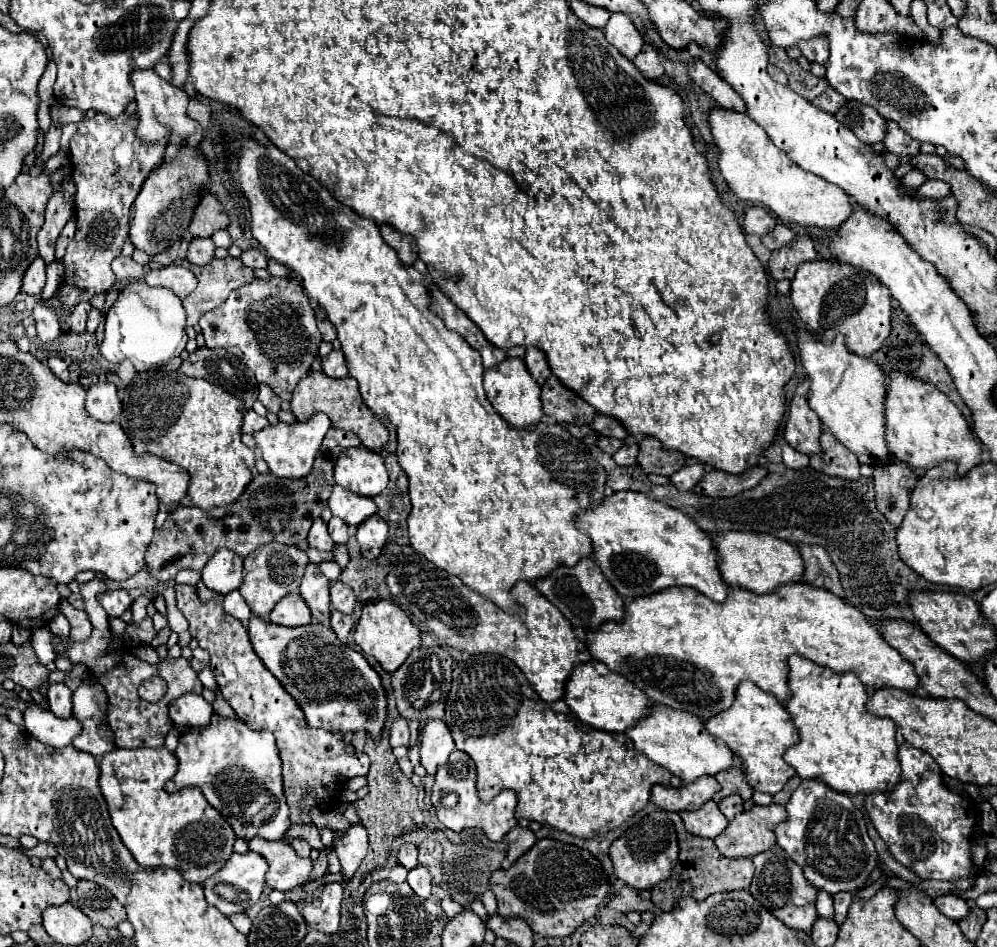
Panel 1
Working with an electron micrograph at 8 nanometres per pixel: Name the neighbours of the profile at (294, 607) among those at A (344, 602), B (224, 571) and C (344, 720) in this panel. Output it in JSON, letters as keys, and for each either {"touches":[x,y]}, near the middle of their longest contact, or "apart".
{"A":"apart","B":"apart","C":{"touches":[287,625]}}

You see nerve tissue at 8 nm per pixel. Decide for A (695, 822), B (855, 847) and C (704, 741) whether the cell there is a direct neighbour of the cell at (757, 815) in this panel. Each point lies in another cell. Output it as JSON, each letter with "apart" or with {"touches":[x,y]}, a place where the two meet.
{"A":{"touches":[721,831]},"B":{"touches":[778,823]},"C":"apart"}

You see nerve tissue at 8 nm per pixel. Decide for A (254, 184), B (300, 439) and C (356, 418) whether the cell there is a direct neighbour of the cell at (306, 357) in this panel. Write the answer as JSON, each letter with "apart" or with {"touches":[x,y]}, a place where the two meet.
{"A":{"touches":[301,285]},"B":"apart","C":{"touches":[299,381]}}

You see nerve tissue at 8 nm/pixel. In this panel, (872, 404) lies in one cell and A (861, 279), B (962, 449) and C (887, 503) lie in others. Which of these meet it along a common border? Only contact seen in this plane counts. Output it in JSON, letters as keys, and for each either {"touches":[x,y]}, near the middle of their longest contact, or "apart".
{"A":{"touches":[833,342]},"B":{"touches":[885,423]},"C":{"touches":[886,464]}}

